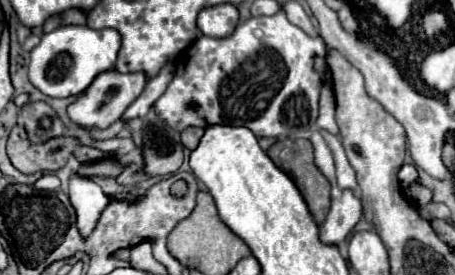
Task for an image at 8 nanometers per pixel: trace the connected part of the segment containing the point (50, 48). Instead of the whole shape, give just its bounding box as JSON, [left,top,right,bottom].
[29,26,121,98]

